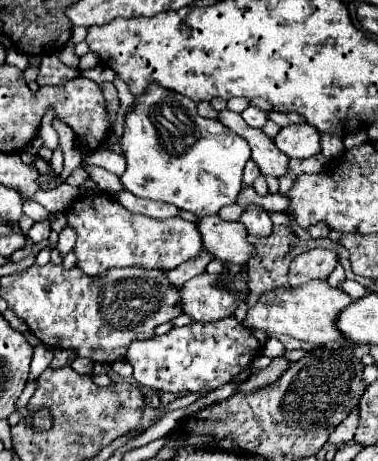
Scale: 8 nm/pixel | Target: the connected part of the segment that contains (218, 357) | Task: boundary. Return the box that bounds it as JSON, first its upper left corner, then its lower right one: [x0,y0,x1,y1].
[126,316,260,394]

